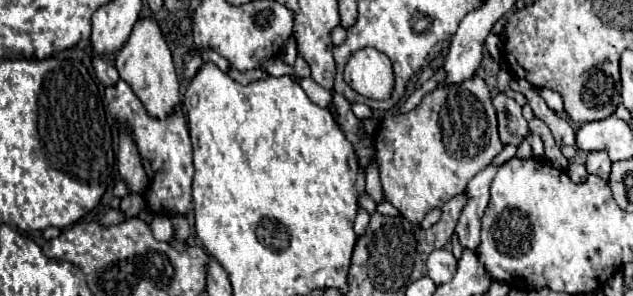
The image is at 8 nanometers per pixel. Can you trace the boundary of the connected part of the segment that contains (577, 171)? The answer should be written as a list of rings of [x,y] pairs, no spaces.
[[[569,163],[569,167],[567,167],[567,175],[569,175],[573,181],[581,183],[581,181],[585,181],[585,179],[587,179],[587,169],[585,169],[585,165]]]

